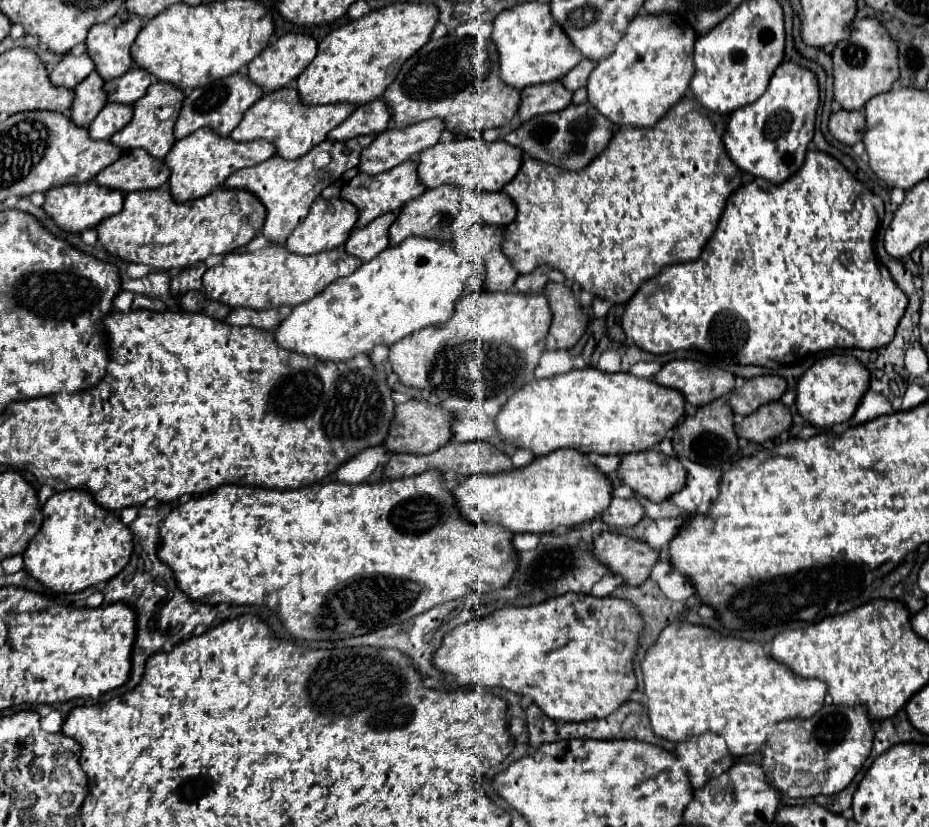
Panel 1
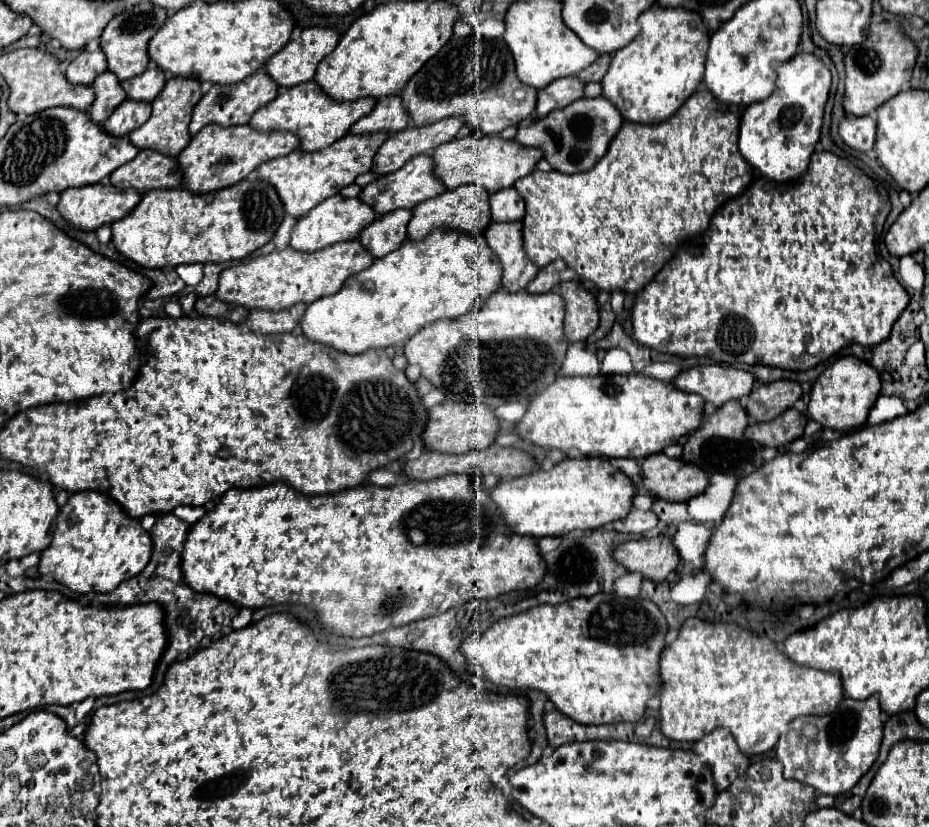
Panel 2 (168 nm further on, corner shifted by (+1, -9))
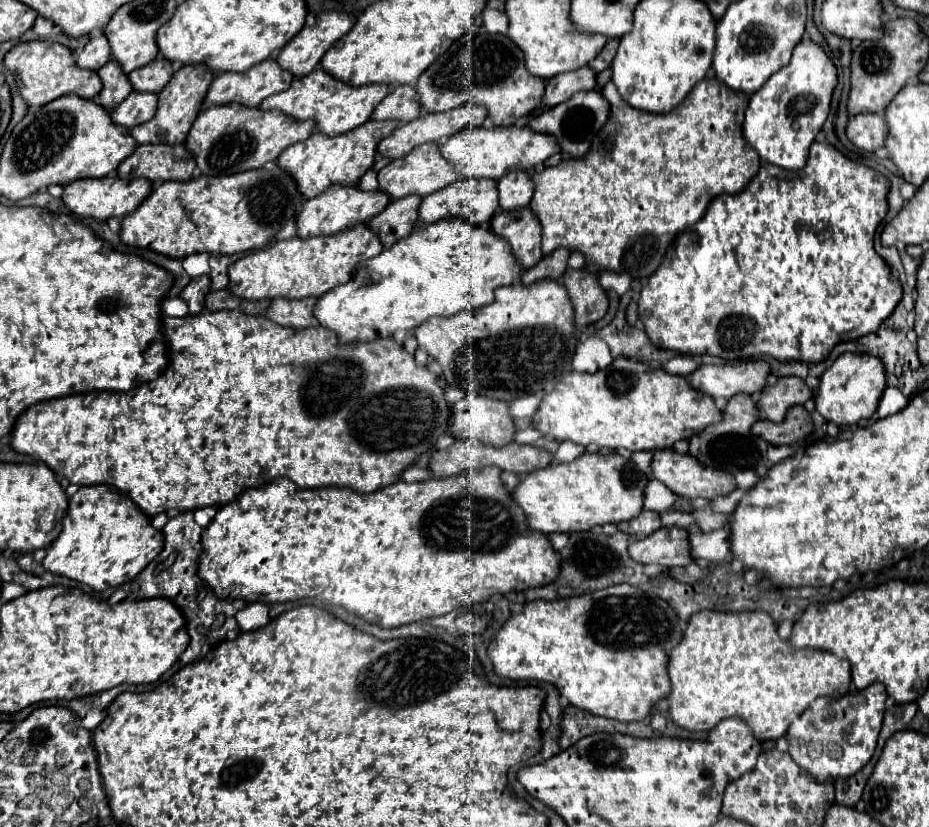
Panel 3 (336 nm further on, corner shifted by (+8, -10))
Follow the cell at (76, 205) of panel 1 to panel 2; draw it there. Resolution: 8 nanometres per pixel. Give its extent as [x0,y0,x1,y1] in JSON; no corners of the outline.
[57,184,141,230]

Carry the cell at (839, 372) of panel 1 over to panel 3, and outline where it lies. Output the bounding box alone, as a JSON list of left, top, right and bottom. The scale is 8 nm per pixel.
[814,353,886,425]

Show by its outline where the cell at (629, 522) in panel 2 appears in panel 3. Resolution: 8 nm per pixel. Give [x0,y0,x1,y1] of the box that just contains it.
[626,511,662,535]

